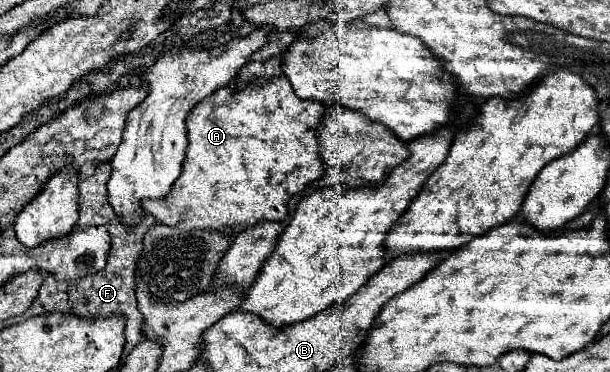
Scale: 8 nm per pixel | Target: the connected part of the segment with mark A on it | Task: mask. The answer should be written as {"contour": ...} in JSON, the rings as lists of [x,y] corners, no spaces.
{"contour":[[[284,75],[280,77],[274,77],[266,79],[259,77],[249,82],[244,89],[236,89],[234,83],[226,85],[226,87],[220,87],[218,91],[214,91],[212,95],[208,95],[206,99],[202,99],[186,117],[186,125],[188,125],[188,149],[186,149],[186,159],[182,163],[182,173],[180,177],[176,179],[176,183],[172,185],[170,189],[170,195],[168,197],[162,197],[162,199],[142,199],[142,209],[152,215],[158,223],[164,223],[164,225],[172,225],[172,227],[182,227],[186,231],[190,229],[218,229],[222,233],[240,233],[244,231],[246,227],[252,227],[256,225],[258,221],[284,221],[286,213],[288,213],[288,201],[292,197],[296,197],[298,193],[304,193],[306,191],[306,185],[320,179],[324,175],[324,167],[320,163],[320,153],[318,153],[318,127],[320,127],[320,121],[322,121],[322,115],[324,115],[324,107],[316,101],[306,101],[306,99],[300,99],[296,97],[290,81]]]}

